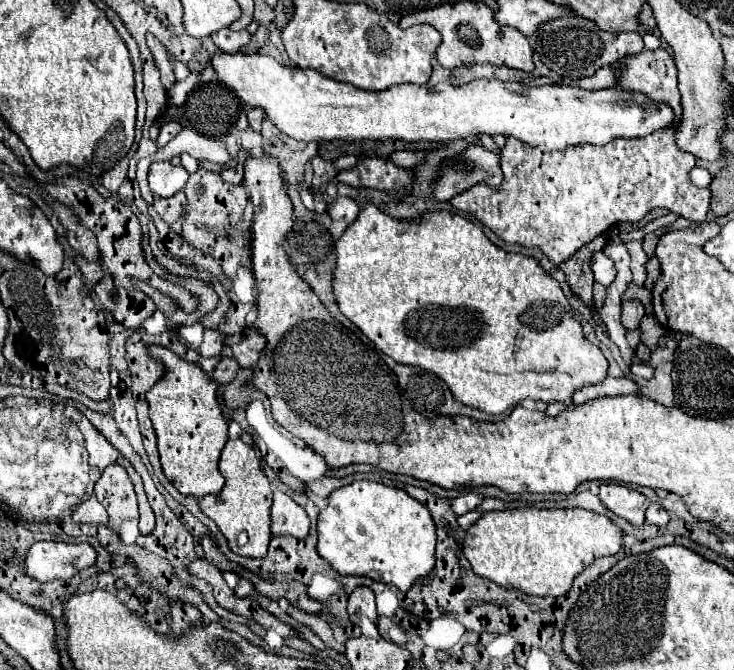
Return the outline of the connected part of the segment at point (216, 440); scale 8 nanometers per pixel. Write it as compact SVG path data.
M149 346L149 350L151 356L167 370L165 376L147 392L149 418L157 434L163 472L185 496L201 498L207 494L219 494L225 478L221 476L217 464L227 442L227 422L221 414L221 404L217 402L221 386L211 382L199 364L189 364L167 348Z

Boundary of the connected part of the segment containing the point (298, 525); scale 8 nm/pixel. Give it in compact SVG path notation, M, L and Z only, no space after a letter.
M273 492L271 506L271 534L273 536L293 536L305 538L309 532L309 518L305 510L295 504L287 494Z

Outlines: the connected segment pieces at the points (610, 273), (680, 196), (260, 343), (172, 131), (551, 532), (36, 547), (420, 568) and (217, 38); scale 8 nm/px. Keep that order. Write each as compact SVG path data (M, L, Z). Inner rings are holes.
M595 252L593 258L591 258L591 270L593 270L593 276L595 276L595 282L603 284L603 286L609 286L613 280L615 280L615 264L611 258L607 258L603 252Z
M675 128L657 130L643 138L613 140L605 146L579 144L561 152L547 152L541 148L527 148L527 144L507 138L507 146L501 150L503 184L499 190L475 184L467 192L451 198L451 204L475 216L487 228L491 228L503 242L521 244L525 248L539 248L555 266L569 260L581 246L589 244L601 232L607 232L617 222L639 222L649 210L661 206L669 212L683 216L691 222L703 222L711 192L697 188L689 172L695 166L695 156L681 152L675 146Z
M249 326L243 330L243 340L231 346L233 358L241 368L253 368L263 348L265 348L265 338L255 328Z
M169 122L169 124L165 124L165 126L161 128L161 132L159 132L157 146L163 148L171 138L175 138L175 136L179 134L179 130L181 130L181 124L177 124L177 122Z
M491 510L485 512L465 534L463 554L475 574L529 596L565 596L573 578L595 558L617 554L621 530L591 510Z
M35 542L25 556L25 574L37 582L51 580L71 580L83 568L95 564L97 552L89 544L65 544L65 542Z
M361 480L339 490L333 490L327 496L327 506L317 516L317 552L325 558L333 570L341 576L367 576L371 580L393 584L401 592L407 592L415 580L427 576L435 568L435 524L429 510L411 498L405 490L395 486L385 486L375 480ZM349 520L357 520L353 526Z
M225 28L225 30L219 30L215 34L211 34L211 40L215 42L215 46L223 52L239 52L243 46L249 44L251 40L251 34L247 30L231 30L231 28Z

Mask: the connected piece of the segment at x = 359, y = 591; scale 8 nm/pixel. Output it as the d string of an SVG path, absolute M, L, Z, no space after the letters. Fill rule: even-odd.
M359 586L349 596L347 612L353 624L359 624L361 616L367 616L373 624L377 624L377 610L375 610L375 594L367 586Z

